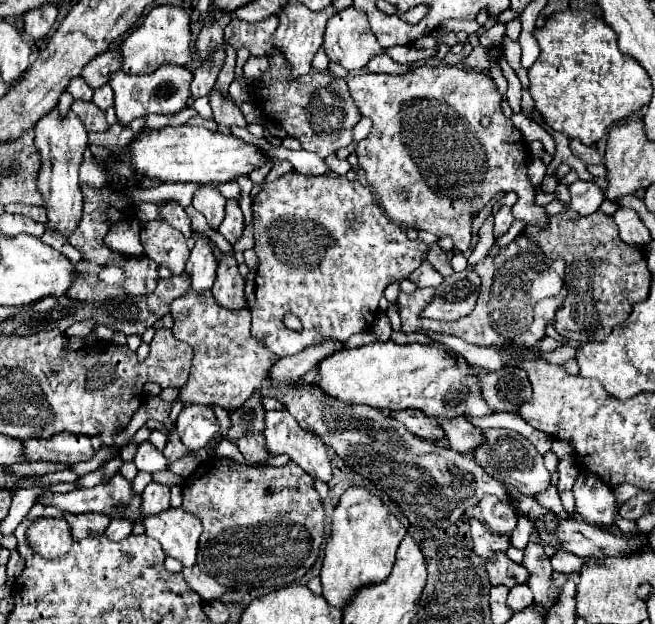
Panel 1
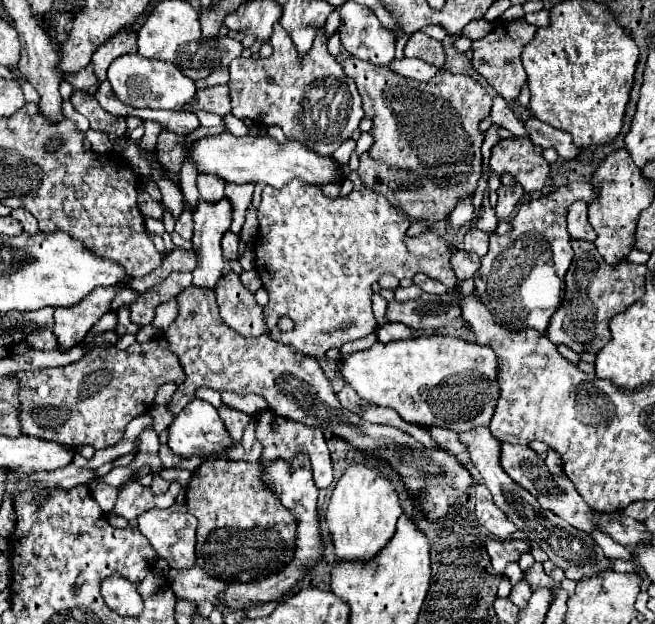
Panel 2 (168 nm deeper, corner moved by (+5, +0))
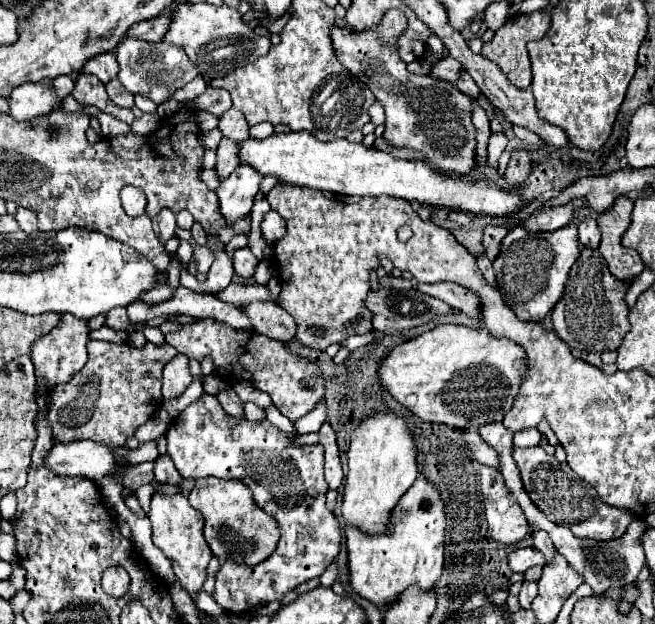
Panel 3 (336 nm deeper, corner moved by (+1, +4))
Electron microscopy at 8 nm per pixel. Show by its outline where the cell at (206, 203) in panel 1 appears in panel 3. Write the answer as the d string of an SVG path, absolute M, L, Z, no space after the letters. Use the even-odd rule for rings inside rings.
M222 137L222 141L218 143L216 153L218 153L216 171L218 171L220 179L224 181L226 175L230 175L238 167L238 143L228 139L228 137Z

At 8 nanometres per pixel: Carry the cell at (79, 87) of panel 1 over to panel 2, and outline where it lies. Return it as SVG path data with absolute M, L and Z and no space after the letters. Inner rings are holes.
M92 65L84 67L84 69L78 71L78 73L70 73L70 75L66 77L66 81L68 81L76 91L86 91L88 95L94 95L96 89L98 89L98 83L100 83L100 81L96 79L94 71L92 71Z

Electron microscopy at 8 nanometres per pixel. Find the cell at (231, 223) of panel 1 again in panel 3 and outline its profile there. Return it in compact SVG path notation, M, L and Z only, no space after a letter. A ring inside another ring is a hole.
M248 247L238 249L234 253L234 271L236 271L236 275L240 275L244 279L252 279L254 277L254 271L256 271L258 263L260 263L260 259Z

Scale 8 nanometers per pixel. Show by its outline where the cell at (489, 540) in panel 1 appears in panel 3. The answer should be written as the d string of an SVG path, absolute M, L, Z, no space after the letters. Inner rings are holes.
M526 547L526 549L516 549L508 555L508 561L510 561L510 569L514 573L524 573L526 569L534 567L534 565L544 565L544 555L534 549L534 547Z

